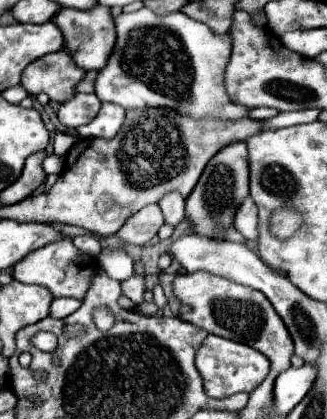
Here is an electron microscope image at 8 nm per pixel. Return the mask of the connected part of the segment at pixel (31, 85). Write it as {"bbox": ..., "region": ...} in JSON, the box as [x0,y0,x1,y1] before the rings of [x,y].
{"bbox":[22,51,86,103],"region":[[[56,51],[44,55],[22,71],[22,87],[30,95],[46,93],[56,103],[66,103],[76,95],[76,83],[86,75],[68,51]]]}

